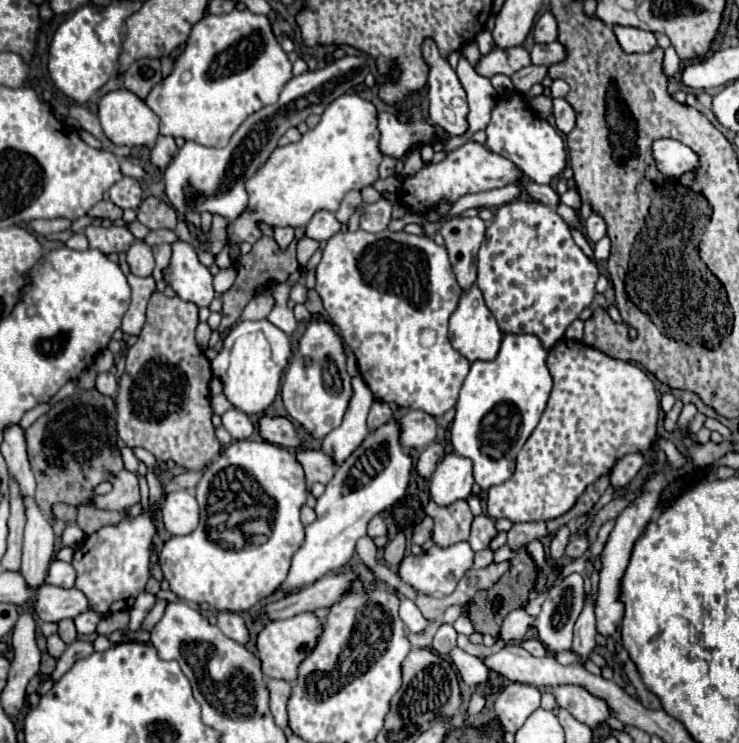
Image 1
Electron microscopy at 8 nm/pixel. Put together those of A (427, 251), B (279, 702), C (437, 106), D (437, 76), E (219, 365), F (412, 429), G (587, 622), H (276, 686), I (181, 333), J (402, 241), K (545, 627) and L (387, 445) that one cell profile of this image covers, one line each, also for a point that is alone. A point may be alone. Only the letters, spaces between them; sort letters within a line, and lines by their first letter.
A J
B H
C D
E
F
G
I
K
L

